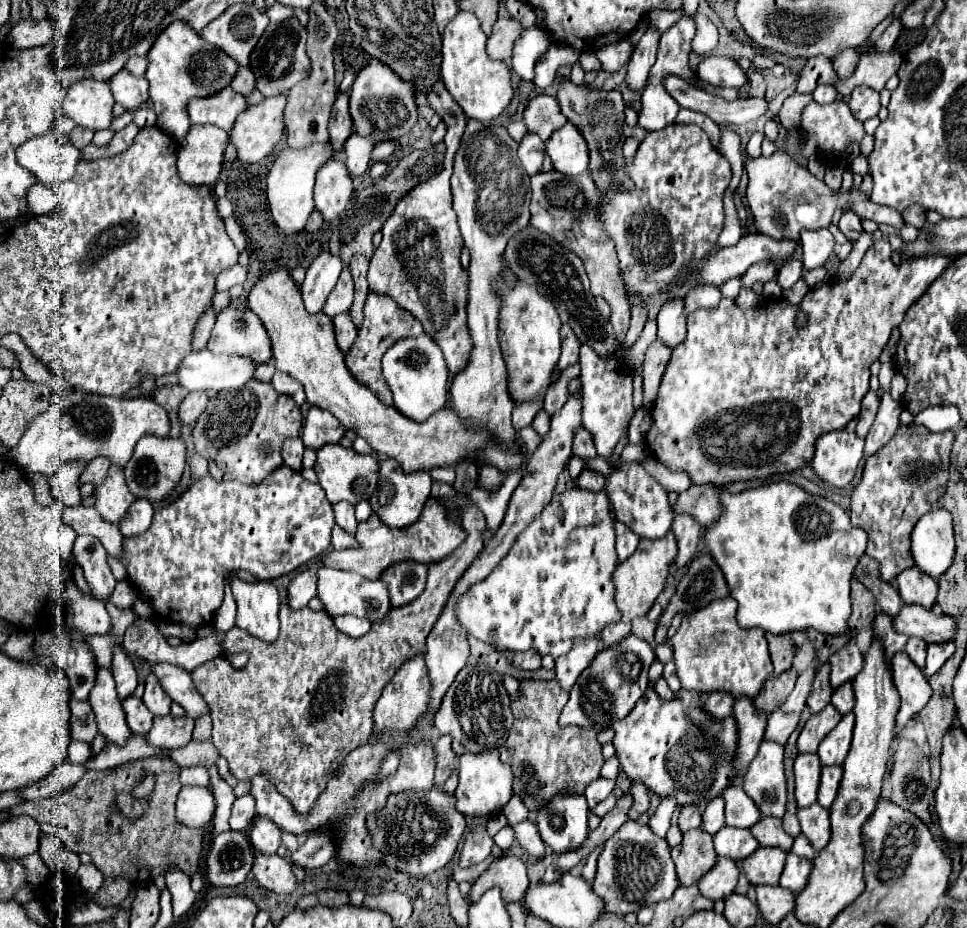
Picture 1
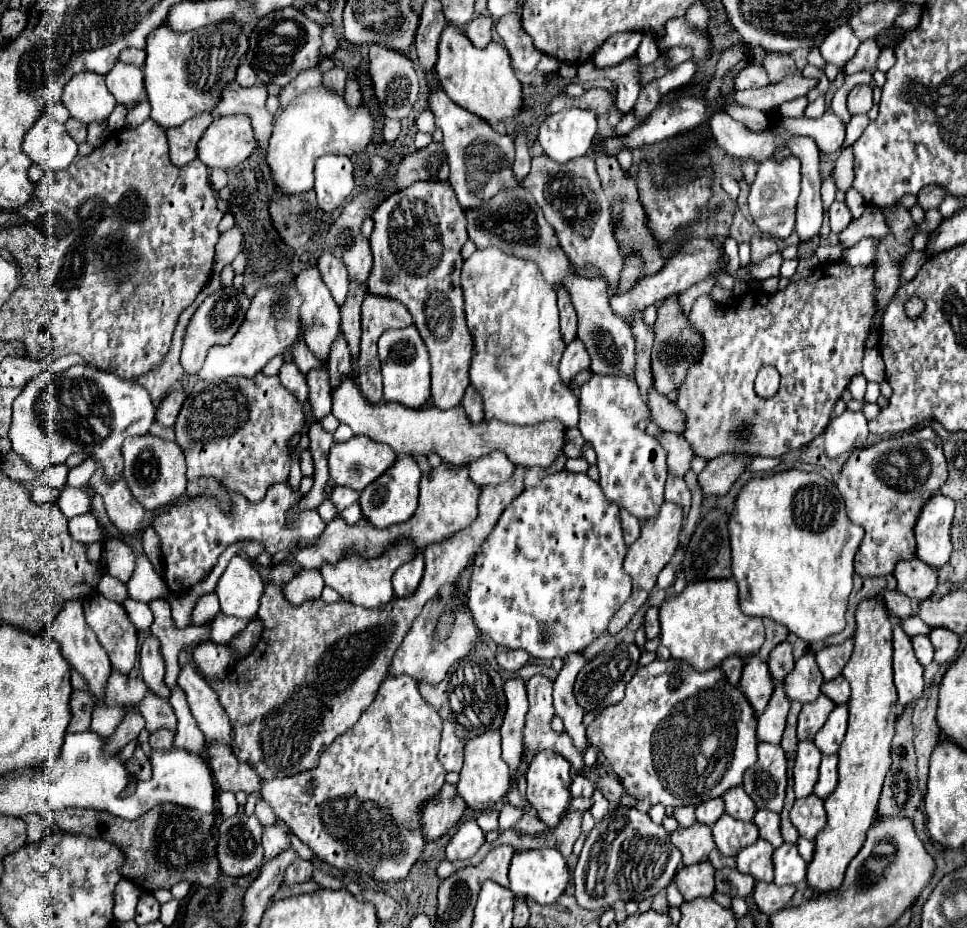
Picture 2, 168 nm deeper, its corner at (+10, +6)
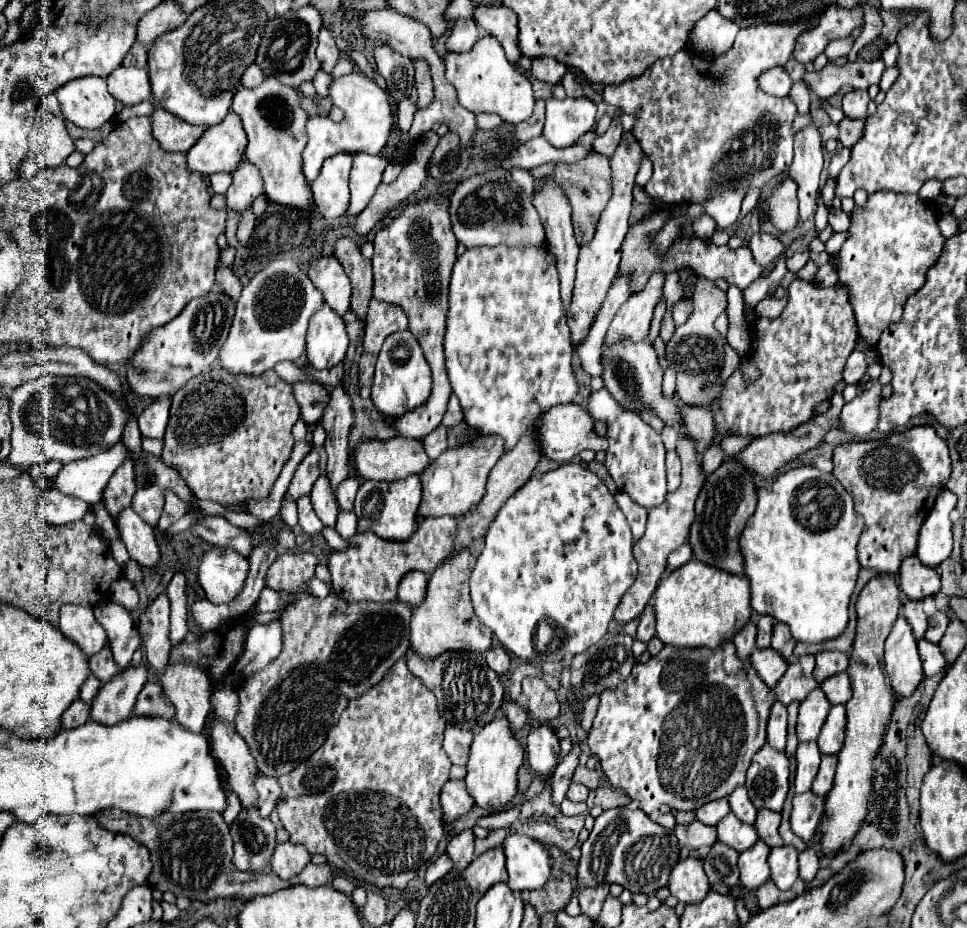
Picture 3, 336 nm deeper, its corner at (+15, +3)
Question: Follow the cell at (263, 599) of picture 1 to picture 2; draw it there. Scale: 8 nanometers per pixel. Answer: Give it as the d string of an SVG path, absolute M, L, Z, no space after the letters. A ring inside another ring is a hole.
M234 555L216 583L214 593L220 599L224 615L254 617L264 593L264 581L254 563L242 555Z

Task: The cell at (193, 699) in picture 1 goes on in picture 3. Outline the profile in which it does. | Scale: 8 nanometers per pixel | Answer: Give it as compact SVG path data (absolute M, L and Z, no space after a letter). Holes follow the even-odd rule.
M211 718L209 724L209 742L211 754L217 758L219 766L227 774L227 784L233 792L239 794L243 808L257 806L257 794L253 790L253 778L257 776L257 766L245 740L237 734L231 722Z

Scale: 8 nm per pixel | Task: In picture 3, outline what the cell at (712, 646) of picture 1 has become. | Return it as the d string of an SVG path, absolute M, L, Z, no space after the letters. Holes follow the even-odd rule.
M689 560L679 570L665 574L655 590L657 636L663 644L677 648L715 650L751 622L749 598L749 580L745 576L725 574L723 570L713 570L713 566Z

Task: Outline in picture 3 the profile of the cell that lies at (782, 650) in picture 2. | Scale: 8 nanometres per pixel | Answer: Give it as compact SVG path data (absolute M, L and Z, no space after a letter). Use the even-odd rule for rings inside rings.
M779 622L775 624L773 638L771 638L771 648L773 648L775 652L779 652L783 658L789 658L789 656L793 654L795 640L793 640L793 636L789 634L789 628L787 628L787 626L781 626Z

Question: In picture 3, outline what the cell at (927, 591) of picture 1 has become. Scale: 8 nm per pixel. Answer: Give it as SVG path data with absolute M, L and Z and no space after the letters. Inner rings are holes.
M917 556L905 558L899 568L899 590L905 592L909 600L923 600L925 596L937 594L939 588L941 582L935 568L921 564Z

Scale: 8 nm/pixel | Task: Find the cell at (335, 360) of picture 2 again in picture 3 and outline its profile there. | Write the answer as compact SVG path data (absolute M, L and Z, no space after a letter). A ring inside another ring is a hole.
M337 384L329 392L329 400L325 404L323 416L321 416L321 426L327 432L325 440L325 450L329 456L327 462L327 478L331 486L335 488L337 482L345 480L349 476L349 434L353 428L355 416L351 408L351 398L345 390L343 384Z

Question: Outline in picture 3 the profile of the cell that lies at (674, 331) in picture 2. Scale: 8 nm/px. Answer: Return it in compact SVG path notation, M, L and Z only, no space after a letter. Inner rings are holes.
M699 278L695 284L695 292L691 296L691 302L693 302L693 312L689 314L689 318L683 326L675 328L671 340L665 344L665 358L677 376L675 394L685 404L707 406L719 398L719 390L721 390L721 384L715 386L715 366L717 366L717 370L721 368L723 352L721 352L719 334L717 334L713 322L717 320L717 316L721 312L725 312L727 296L725 296L725 292L717 290L711 280Z

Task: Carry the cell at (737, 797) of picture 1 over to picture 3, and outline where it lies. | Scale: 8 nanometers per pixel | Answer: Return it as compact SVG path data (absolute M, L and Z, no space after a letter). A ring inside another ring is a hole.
M739 786L739 788L729 796L729 808L731 808L731 812L733 812L741 822L745 822L745 824L753 824L753 822L755 822L757 810L755 810L755 806L749 802L745 786Z

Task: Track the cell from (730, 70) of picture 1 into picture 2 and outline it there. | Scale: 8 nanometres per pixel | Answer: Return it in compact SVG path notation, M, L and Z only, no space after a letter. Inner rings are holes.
M746 65L736 75L736 89L754 89L754 87L766 87L770 83L768 73L762 65Z

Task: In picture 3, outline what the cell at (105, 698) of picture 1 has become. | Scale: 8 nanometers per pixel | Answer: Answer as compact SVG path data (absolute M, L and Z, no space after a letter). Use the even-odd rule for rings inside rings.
M73 604L61 606L59 630L73 644L81 646L81 650L87 656L97 654L107 644L105 630L97 624L93 610L87 606L73 606Z

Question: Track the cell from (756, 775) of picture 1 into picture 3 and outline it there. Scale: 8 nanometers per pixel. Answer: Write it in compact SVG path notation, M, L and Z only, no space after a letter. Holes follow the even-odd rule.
M765 744L753 756L745 788L757 810L769 808L781 812L789 790L789 760L785 752L777 752Z

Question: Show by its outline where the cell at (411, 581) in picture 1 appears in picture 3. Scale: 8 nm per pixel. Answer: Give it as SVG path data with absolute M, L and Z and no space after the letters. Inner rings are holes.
M409 572L399 582L397 598L401 602L409 602L411 606L419 606L425 598L425 586L427 586L427 576L423 572Z

